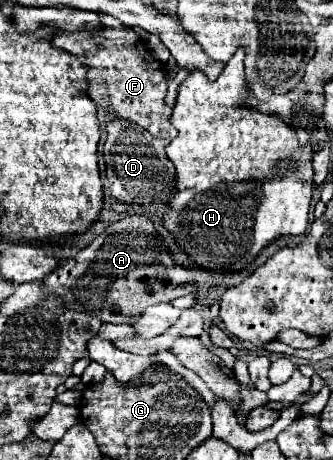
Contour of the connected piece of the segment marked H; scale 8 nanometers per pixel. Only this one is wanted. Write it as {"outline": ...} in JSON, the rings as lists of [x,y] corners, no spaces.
{"outline":[[[239,48],[215,82],[209,82],[203,72],[191,72],[185,78],[171,116],[171,124],[179,134],[165,148],[167,158],[175,164],[177,184],[169,200],[169,212],[165,212],[161,222],[171,232],[181,252],[193,260],[193,266],[209,272],[241,272],[279,236],[303,234],[313,198],[311,146],[301,148],[295,130],[279,116],[265,116],[257,110],[239,106],[245,96],[253,96],[245,86],[243,58],[245,52]]]}

